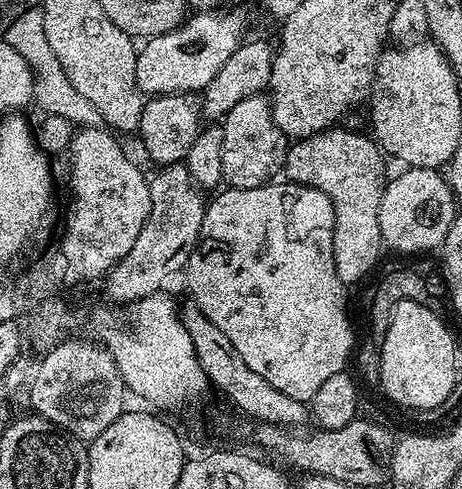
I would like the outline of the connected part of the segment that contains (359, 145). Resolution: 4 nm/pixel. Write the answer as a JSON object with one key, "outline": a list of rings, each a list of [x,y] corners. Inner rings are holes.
{"outline":[[[335,125],[307,139],[291,142],[284,168],[285,178],[289,182],[320,189],[320,193],[332,201],[334,260],[340,281],[347,285],[360,282],[377,265],[378,254],[384,251],[378,214],[388,182],[387,160],[377,142],[369,134],[366,135],[358,131],[345,131],[342,125]]]}

